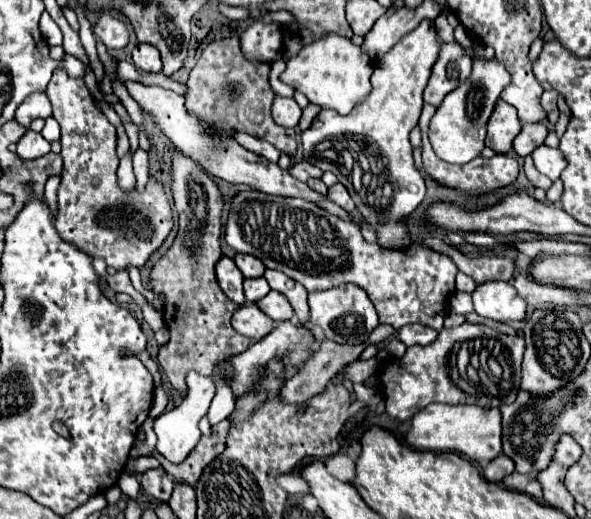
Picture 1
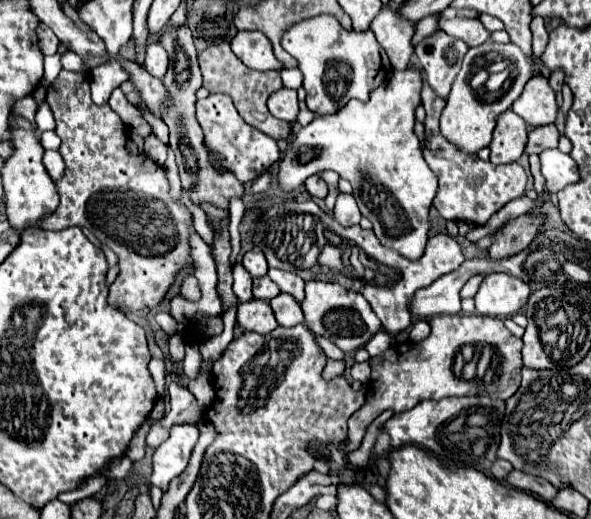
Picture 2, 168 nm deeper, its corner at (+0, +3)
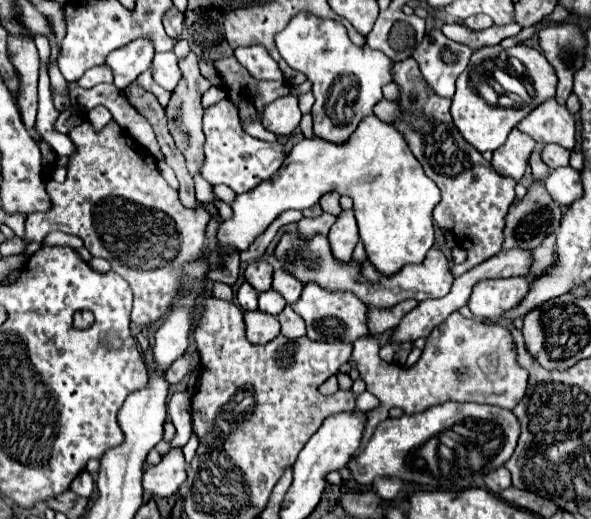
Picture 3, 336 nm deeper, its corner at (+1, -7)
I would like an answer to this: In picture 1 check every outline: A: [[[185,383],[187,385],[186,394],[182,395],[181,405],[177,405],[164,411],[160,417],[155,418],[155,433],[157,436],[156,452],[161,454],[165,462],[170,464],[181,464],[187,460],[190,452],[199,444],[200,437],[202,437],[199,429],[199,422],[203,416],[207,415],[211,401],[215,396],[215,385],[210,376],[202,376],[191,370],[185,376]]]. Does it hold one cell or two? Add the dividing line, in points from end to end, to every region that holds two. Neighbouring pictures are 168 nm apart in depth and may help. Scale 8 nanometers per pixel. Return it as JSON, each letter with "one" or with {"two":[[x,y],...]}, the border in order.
{"A":"one"}

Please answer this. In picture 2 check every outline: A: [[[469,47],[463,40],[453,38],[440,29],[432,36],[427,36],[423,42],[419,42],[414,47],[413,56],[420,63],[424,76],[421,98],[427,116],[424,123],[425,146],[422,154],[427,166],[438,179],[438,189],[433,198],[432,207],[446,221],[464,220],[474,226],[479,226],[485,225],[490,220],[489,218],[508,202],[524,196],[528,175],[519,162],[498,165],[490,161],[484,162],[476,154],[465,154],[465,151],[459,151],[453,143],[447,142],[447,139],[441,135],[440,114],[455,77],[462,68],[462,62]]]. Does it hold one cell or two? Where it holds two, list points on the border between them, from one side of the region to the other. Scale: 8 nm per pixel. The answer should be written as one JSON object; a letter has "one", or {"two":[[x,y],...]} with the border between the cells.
{"A":{"two":[[424,78],[427,84],[439,96],[445,99]]}}

